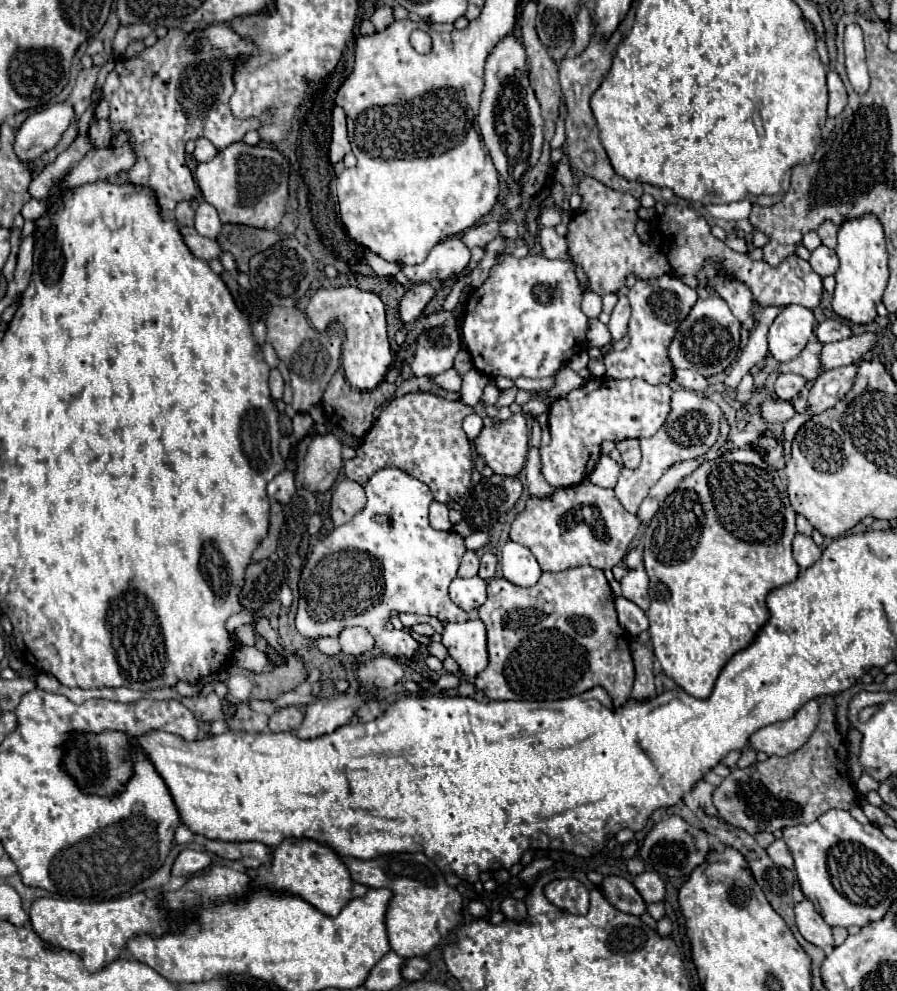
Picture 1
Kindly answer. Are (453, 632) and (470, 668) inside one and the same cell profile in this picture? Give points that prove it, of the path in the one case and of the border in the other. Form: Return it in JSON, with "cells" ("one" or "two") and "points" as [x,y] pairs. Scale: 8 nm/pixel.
{"cells":"one","points":[[470,648]]}

